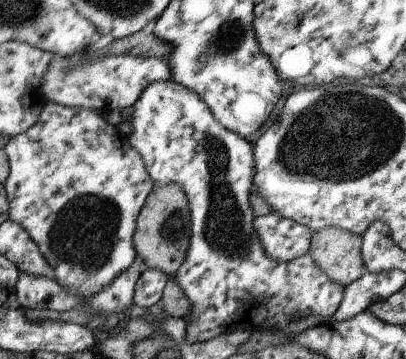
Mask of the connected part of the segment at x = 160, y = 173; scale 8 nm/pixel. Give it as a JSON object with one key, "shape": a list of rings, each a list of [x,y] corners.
{"shape":[[[173,79],[153,82],[133,107],[133,131],[128,138],[144,156],[154,185],[179,184],[190,201],[193,219],[191,245],[179,273],[173,275],[181,291],[192,303],[184,317],[185,343],[211,342],[221,334],[232,334],[243,329],[253,333],[263,331],[265,326],[269,330],[271,323],[275,328],[283,328],[291,321],[309,315],[331,319],[345,299],[345,287],[334,282],[309,252],[288,262],[278,262],[264,250],[254,226],[256,217],[253,216],[249,201],[256,175],[255,149],[249,140],[222,125],[196,91],[183,87]]]}

